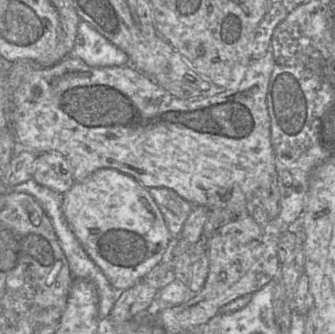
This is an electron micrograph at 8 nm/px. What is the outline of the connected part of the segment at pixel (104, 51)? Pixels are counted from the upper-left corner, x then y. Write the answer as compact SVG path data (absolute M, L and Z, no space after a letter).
M80 20L77 36L70 53L91 67L123 66L129 64L127 54L113 45L92 26Z

